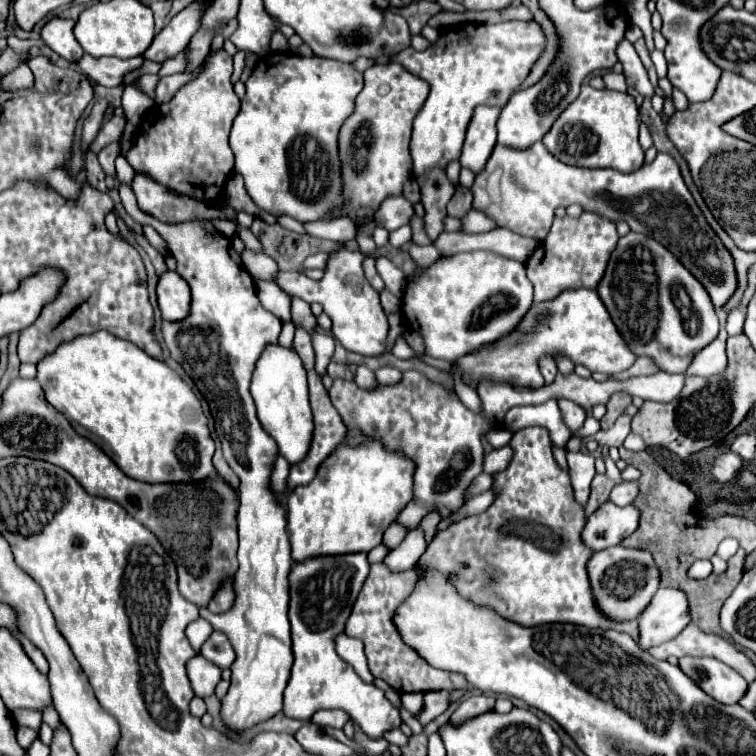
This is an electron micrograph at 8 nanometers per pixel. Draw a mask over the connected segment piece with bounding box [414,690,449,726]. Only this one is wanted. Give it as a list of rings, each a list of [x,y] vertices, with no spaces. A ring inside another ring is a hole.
[[[444,690],[424,693],[424,706],[418,714],[414,714],[416,720],[424,726],[424,724],[428,724],[428,722],[442,714],[449,706],[448,697],[449,692]]]

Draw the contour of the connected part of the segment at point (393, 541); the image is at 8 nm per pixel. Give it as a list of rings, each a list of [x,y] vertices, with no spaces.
[[[392,522],[392,526],[388,526],[388,530],[384,532],[384,544],[388,546],[388,548],[396,548],[402,540],[404,540],[404,536],[408,534],[408,530],[404,528],[404,524],[398,524],[398,522]]]

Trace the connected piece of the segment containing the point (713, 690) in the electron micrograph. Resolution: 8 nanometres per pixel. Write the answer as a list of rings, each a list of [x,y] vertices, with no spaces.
[[[684,656],[678,660],[678,666],[698,688],[720,704],[736,704],[748,688],[748,682],[736,670],[714,658]]]

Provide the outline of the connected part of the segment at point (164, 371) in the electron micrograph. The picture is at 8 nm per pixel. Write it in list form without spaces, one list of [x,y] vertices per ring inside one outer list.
[[[98,330],[62,342],[52,354],[46,354],[36,364],[36,368],[36,380],[40,382],[46,400],[66,416],[66,420],[80,436],[86,436],[98,444],[124,474],[132,476],[134,480],[152,484],[188,480],[196,482],[212,474],[214,440],[210,438],[208,420],[200,408],[198,398],[174,370],[170,370],[162,360],[148,356],[136,344],[116,338],[110,332]]]

